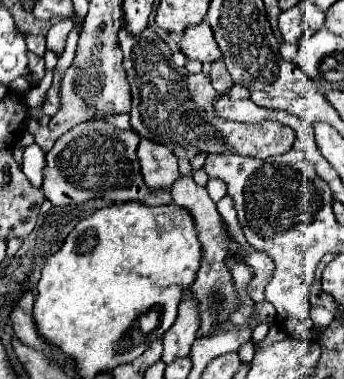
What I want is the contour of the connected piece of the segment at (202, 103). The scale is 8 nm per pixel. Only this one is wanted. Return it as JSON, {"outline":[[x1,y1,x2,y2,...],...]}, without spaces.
{"outline":[[122,21,118,41,124,53,124,69,128,73,132,89,130,125,140,137,164,143,168,149,174,151,176,157,188,159,192,159,200,151,236,151,240,155,264,159,270,155,286,153,294,145,294,131,278,121,228,123,224,119,218,119,212,113,212,99,216,99,216,91,212,89,206,75,190,75,186,69,176,71,170,47,150,27,140,35,128,35,126,23]]}

